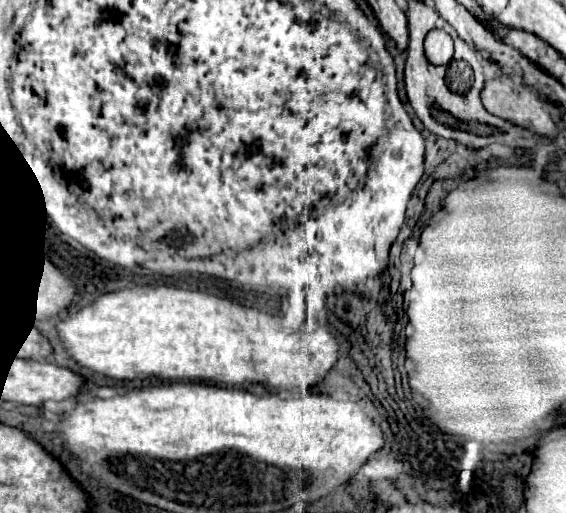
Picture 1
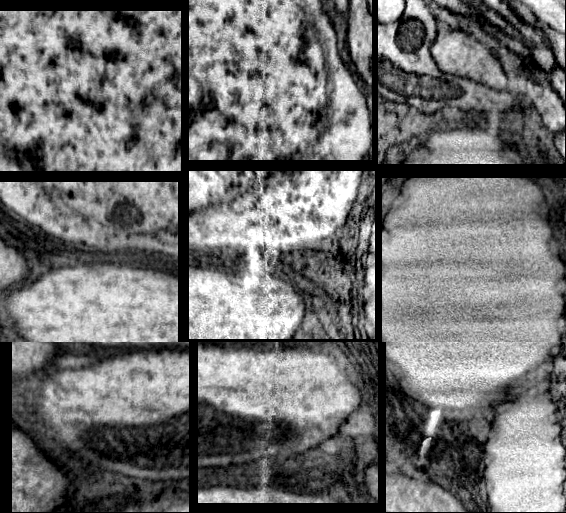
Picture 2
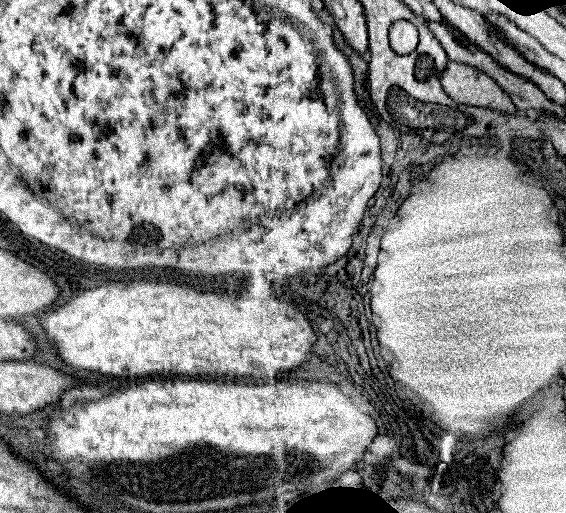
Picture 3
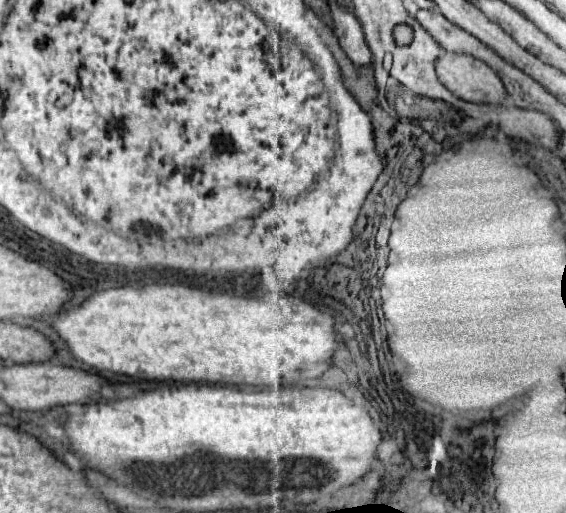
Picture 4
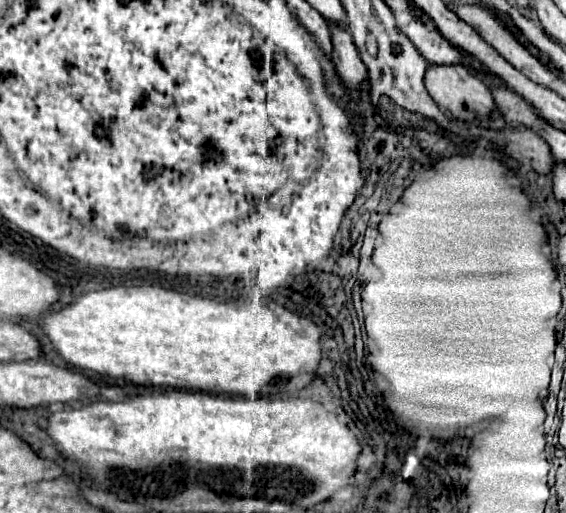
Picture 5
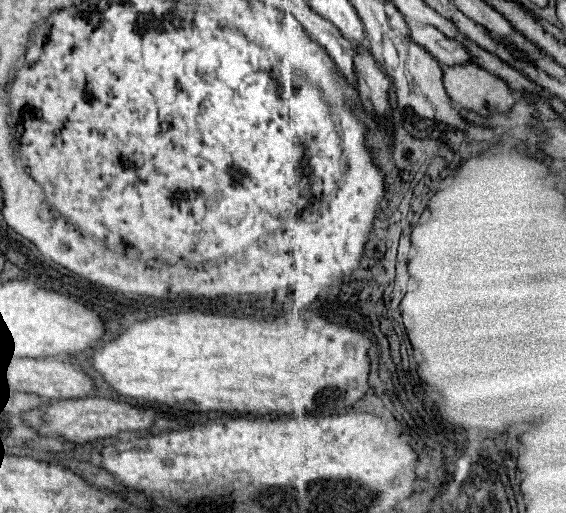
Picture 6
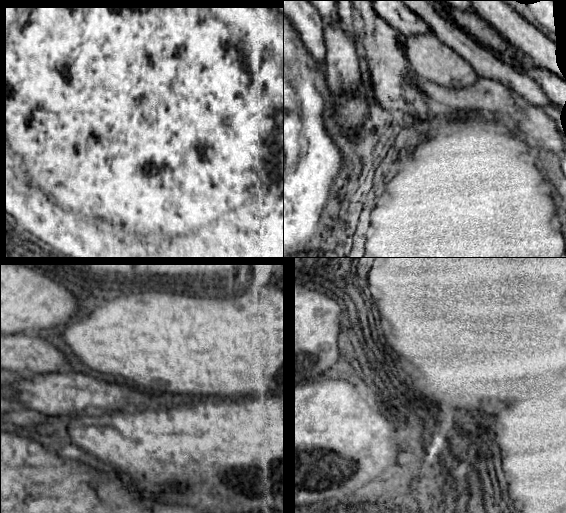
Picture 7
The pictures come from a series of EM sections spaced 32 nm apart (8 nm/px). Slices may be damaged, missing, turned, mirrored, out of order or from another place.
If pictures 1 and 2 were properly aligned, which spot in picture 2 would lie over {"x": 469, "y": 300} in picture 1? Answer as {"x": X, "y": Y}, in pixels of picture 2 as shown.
{"x": 433, "y": 275}

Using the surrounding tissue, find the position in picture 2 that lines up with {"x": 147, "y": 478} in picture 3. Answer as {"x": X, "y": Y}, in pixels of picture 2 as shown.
{"x": 144, "y": 443}

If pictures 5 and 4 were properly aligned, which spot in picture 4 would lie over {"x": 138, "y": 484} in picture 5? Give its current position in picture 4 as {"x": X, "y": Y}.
{"x": 166, "y": 481}

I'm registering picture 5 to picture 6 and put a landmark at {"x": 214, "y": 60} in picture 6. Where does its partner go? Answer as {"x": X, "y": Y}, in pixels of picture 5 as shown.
{"x": 195, "y": 36}

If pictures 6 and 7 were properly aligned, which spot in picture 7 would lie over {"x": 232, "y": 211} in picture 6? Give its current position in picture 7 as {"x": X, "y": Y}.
{"x": 198, "y": 187}

